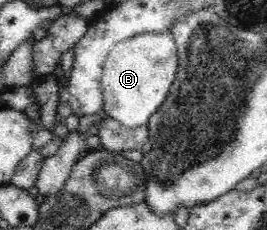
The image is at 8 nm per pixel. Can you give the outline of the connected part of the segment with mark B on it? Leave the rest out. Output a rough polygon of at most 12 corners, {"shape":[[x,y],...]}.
{"shape":[[173,34],[119,42],[102,76],[103,110],[148,120],[178,71]]}

